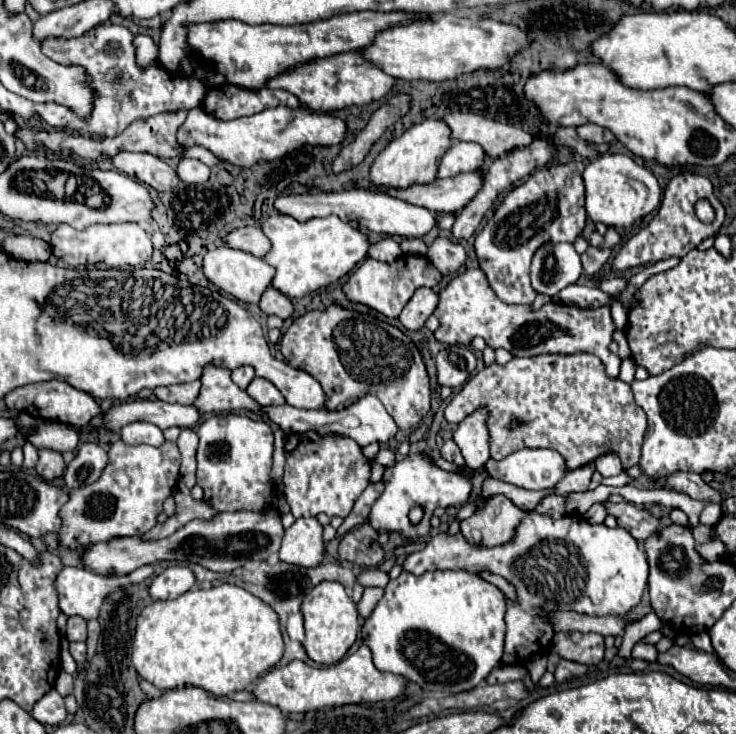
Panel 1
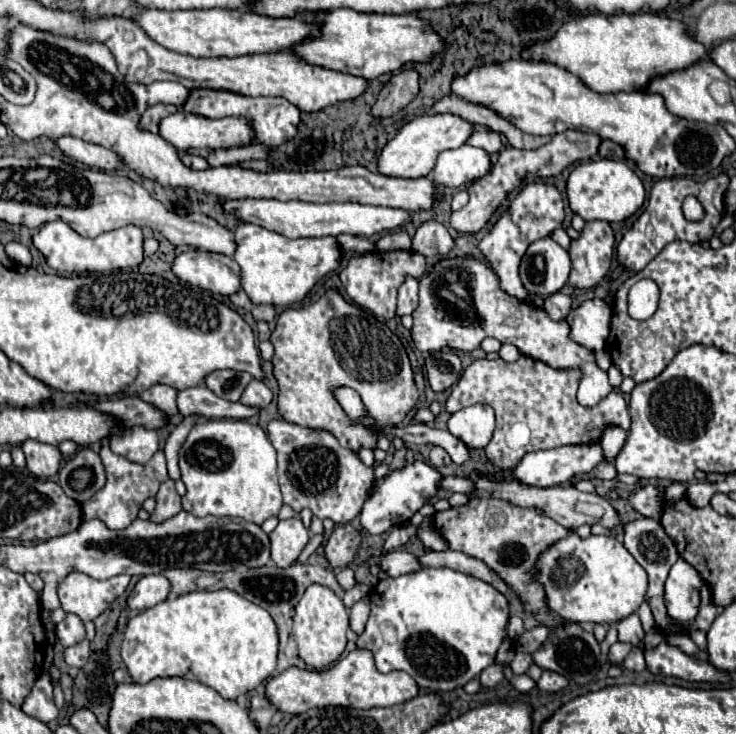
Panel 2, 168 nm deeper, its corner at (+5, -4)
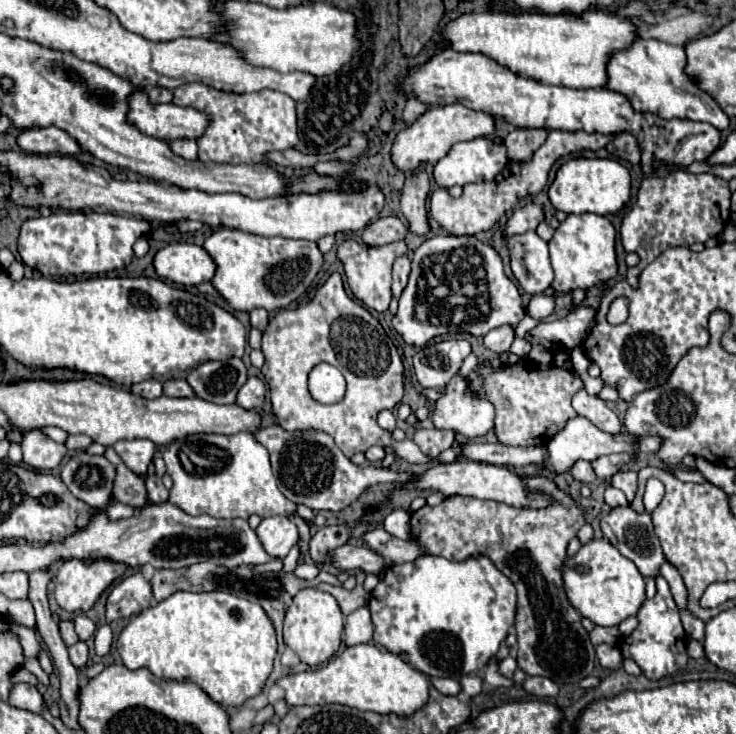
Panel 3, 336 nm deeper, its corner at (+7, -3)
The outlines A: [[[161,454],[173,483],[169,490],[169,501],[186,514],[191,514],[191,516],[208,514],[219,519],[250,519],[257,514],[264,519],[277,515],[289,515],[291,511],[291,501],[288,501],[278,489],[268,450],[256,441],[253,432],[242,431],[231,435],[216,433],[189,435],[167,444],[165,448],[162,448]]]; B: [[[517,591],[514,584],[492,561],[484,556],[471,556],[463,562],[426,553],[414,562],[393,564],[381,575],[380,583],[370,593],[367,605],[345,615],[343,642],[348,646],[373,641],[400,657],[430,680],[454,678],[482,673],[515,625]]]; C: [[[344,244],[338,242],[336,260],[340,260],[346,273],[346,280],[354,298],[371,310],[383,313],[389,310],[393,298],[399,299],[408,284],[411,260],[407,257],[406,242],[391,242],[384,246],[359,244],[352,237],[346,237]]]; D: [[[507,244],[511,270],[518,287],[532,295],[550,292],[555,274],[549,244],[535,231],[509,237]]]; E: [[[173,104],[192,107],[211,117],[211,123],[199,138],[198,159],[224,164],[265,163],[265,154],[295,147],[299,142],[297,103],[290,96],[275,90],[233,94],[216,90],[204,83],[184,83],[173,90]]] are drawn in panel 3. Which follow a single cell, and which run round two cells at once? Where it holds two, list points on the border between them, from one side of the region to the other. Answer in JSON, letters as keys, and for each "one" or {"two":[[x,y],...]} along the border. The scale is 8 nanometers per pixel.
{"A":"one","B":{"two":[[367,605],[373,628],[372,640]]},"C":{"two":[[406,256],[400,256],[392,264],[390,294],[393,297]]},"D":"one","E":"one"}

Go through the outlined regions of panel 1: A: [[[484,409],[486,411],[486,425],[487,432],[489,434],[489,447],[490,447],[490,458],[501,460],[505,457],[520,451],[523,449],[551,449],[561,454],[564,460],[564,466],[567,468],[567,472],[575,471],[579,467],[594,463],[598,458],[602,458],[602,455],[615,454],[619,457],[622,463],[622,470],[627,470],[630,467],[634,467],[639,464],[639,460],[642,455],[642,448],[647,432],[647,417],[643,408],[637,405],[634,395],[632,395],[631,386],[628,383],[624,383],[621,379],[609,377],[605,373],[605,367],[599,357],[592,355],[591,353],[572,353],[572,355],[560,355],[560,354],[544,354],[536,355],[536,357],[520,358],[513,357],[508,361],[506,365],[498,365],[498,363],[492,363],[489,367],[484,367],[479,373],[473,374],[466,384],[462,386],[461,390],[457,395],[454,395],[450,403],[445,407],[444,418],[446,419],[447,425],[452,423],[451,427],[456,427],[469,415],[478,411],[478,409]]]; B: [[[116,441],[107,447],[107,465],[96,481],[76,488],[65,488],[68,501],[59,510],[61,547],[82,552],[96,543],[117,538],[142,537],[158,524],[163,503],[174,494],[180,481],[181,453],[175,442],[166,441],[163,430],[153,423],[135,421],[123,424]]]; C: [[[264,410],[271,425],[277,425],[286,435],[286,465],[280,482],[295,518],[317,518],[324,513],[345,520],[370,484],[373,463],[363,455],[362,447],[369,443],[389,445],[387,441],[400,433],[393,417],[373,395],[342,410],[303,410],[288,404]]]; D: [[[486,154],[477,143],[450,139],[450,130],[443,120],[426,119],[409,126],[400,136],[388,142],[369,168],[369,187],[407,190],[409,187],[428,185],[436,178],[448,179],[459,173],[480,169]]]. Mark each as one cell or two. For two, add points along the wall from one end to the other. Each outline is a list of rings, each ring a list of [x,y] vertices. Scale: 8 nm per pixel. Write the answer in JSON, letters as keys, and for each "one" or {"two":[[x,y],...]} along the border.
{"A":"one","B":{"two":[[118,437],[128,444],[160,445],[165,442]]},"C":{"two":[[286,436],[310,429],[322,434],[348,436],[361,448]]},"D":{"two":[[452,140],[440,158],[436,172],[437,177]]}}

